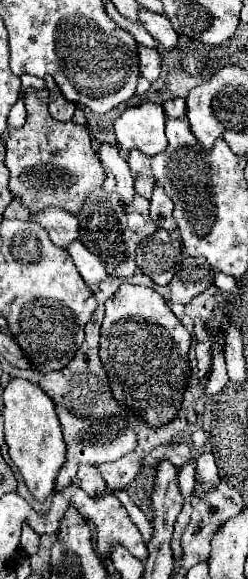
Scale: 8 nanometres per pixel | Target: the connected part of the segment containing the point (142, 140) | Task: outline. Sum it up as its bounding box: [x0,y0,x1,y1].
[115,103,165,155]

